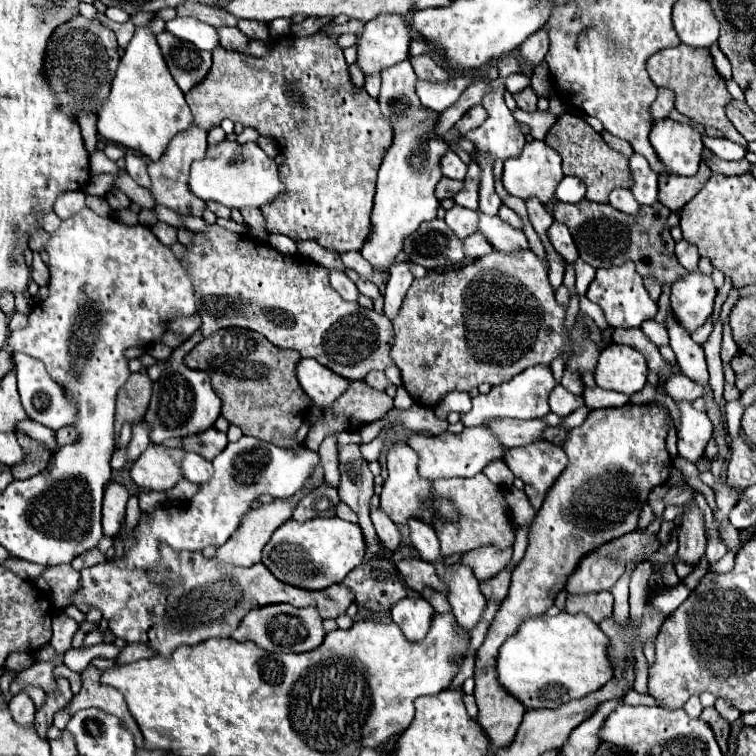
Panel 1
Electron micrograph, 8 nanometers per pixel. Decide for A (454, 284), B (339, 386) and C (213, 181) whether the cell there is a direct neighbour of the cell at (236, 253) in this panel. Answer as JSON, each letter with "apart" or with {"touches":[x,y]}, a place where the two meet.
{"A":{"touches":[392,342]},"B":{"touches":[327,367]},"C":"apart"}

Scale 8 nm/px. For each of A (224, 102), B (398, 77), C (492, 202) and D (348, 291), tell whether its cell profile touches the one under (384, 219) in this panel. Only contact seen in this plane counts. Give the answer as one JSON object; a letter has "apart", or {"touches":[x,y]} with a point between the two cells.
{"A":{"touches":[374,192]},"B":{"touches":[415,125]},"C":"apart","D":"apart"}

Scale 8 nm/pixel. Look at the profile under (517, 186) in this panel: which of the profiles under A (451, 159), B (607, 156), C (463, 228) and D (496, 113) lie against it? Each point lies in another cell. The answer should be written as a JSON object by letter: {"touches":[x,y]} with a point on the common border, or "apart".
{"A":"apart","B":{"touches":[559,155]},"C":"apart","D":{"touches":[518,154]}}

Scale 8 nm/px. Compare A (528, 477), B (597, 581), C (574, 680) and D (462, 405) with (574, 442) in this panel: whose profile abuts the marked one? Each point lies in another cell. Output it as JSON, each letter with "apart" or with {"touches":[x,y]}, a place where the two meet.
{"A":{"touches":[561,471]},"B":{"touches":[592,550]},"C":{"touches":[497,657]},"D":"apart"}

